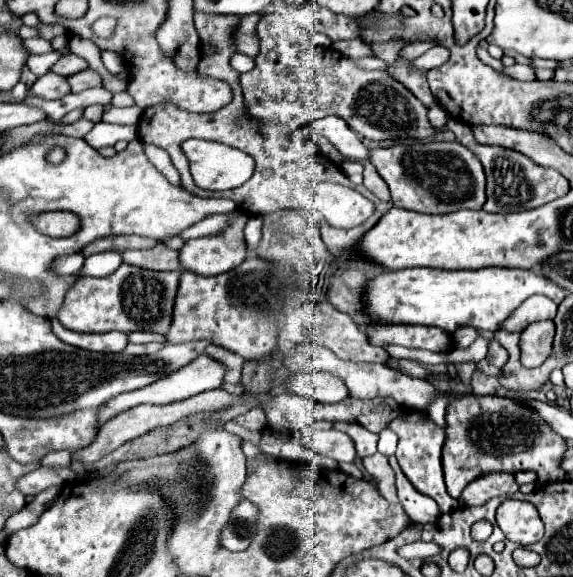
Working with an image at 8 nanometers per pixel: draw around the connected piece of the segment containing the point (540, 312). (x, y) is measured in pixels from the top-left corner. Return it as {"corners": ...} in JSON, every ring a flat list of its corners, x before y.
{"corners":[[531,296,497,330,521,332,529,322,553,318,555,312,557,312,557,304,551,302,547,296]]}

